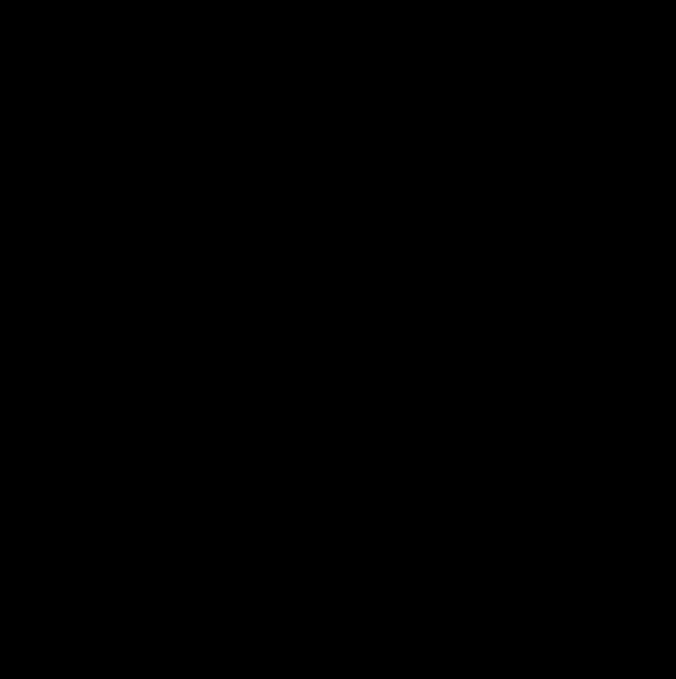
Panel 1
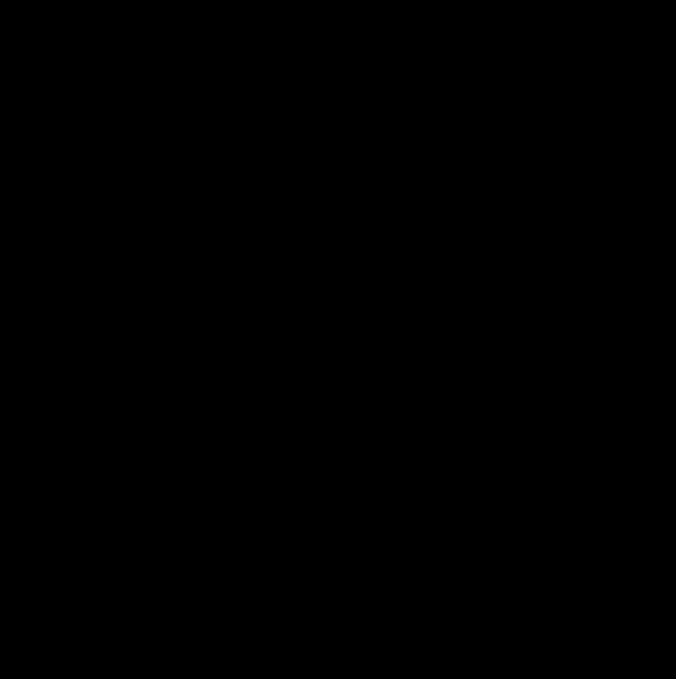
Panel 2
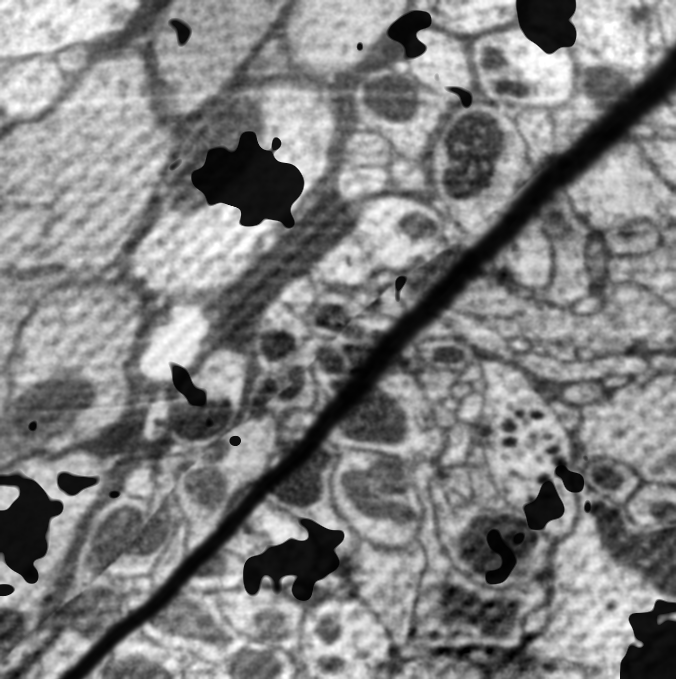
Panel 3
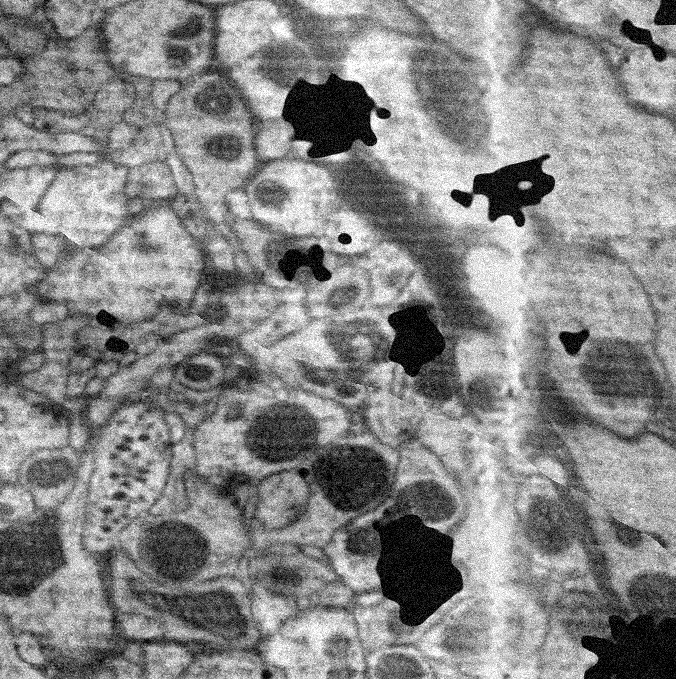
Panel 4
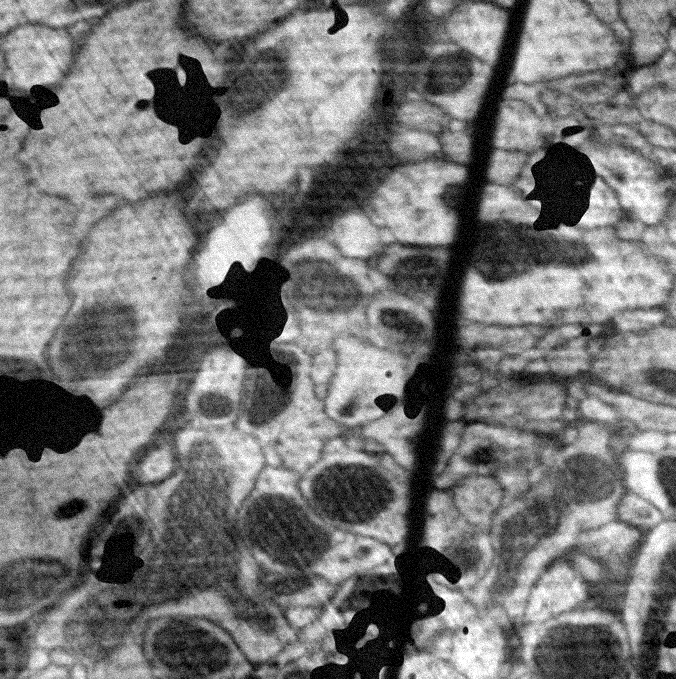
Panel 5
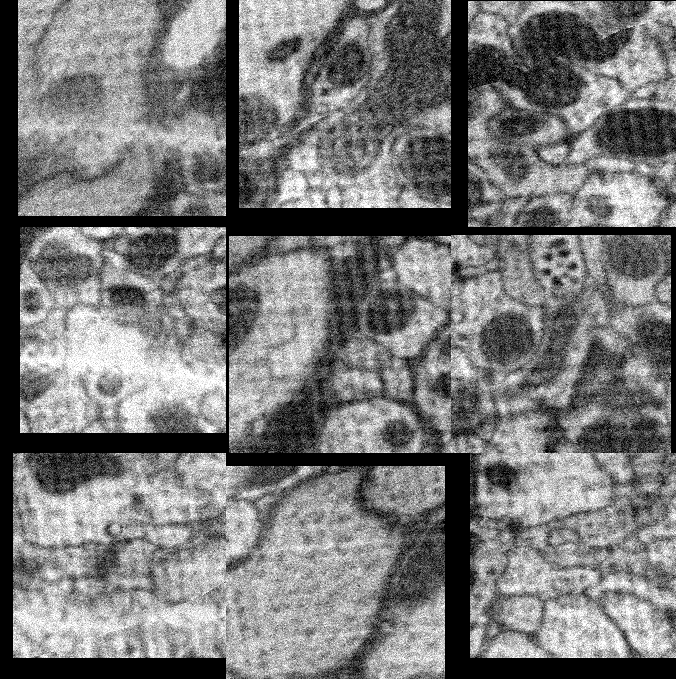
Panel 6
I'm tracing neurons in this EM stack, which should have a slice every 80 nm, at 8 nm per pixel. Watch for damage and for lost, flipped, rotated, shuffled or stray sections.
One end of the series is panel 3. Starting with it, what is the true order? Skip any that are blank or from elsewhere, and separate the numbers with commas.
3, 4, 6, 5

